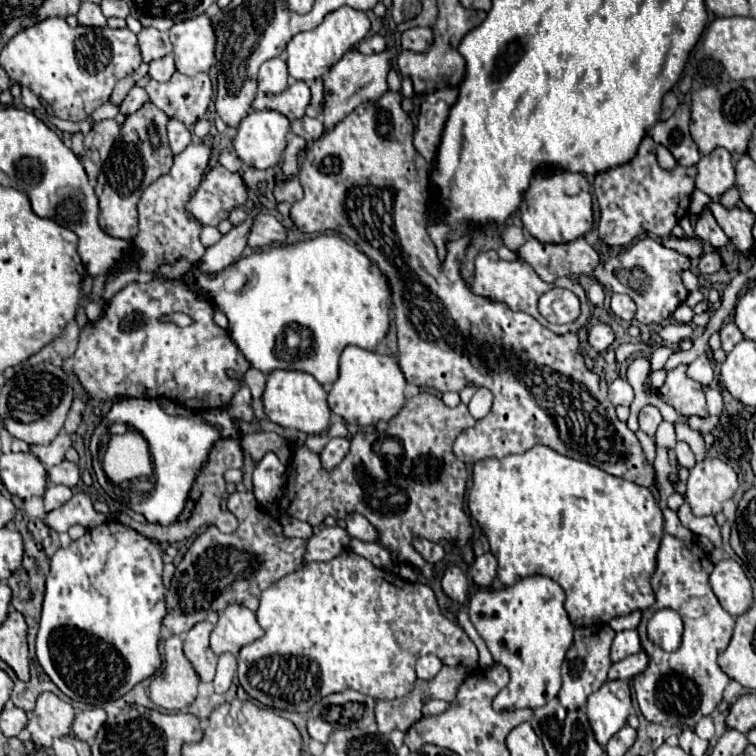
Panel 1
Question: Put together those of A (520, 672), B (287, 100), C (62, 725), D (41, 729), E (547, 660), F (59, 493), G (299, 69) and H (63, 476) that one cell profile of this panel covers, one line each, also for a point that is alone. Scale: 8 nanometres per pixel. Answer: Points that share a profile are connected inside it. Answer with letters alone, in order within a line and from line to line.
A E
B
C D
F
G
H

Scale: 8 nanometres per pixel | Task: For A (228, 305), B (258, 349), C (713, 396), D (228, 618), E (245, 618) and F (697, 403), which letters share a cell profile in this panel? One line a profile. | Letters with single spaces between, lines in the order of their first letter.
A B
C
D E
F

